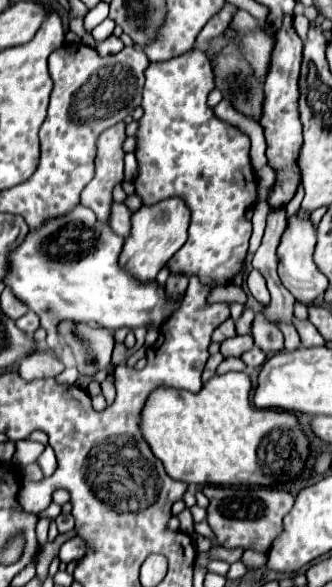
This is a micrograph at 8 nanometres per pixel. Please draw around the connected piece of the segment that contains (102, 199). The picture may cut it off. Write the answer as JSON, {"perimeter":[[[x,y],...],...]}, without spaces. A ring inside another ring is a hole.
{"perimeter":[[[116,123],[102,131],[96,141],[96,159],[94,159],[94,177],[88,187],[82,191],[80,203],[90,207],[102,223],[108,223],[112,189],[124,179],[124,151],[122,143],[126,139],[124,123]]]}

